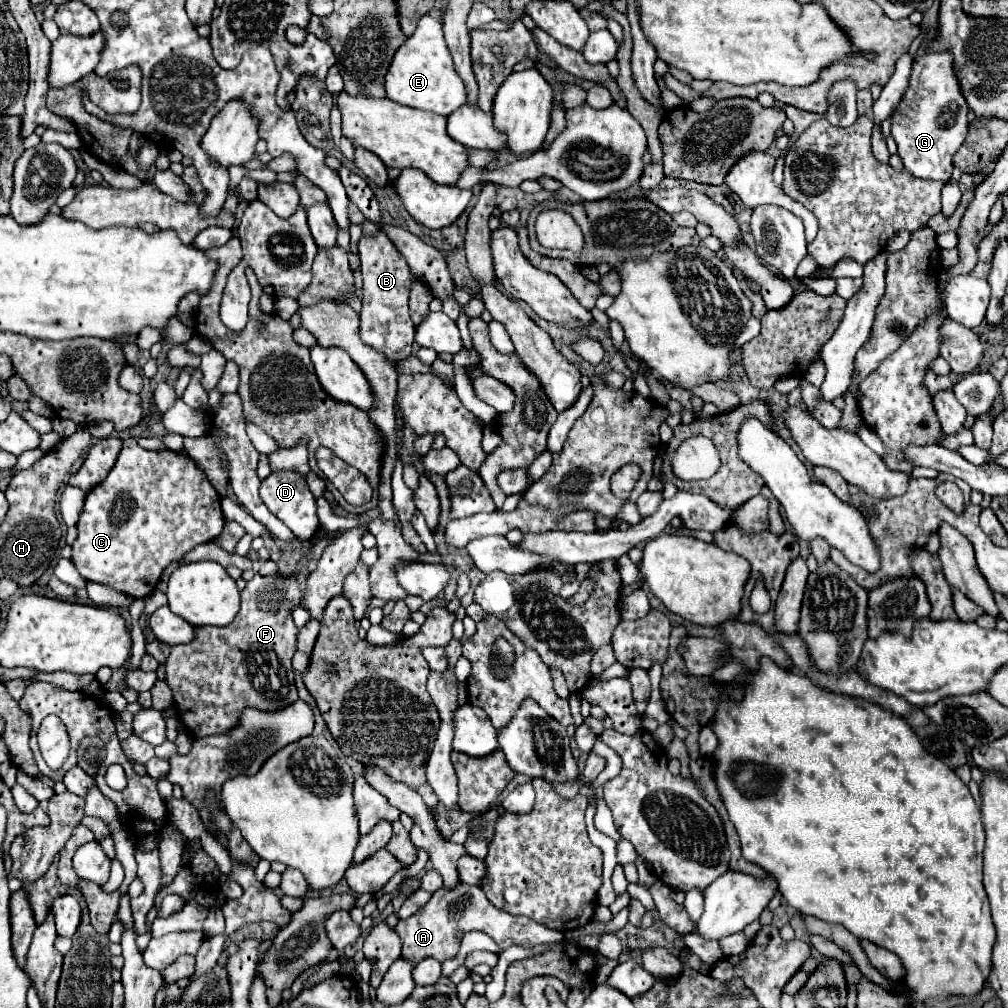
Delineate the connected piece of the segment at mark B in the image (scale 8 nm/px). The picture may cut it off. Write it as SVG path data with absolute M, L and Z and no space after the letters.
M379 230L377 234L363 236L359 240L359 258L361 258L361 274L363 274L363 308L361 308L361 340L379 350L393 364L411 356L415 326L409 318L409 290L407 278L411 278L411 270L405 258L395 250L391 240Z

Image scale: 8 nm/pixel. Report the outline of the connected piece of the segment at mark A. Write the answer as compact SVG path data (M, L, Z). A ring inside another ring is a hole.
M459 884L455 888L447 888L447 886L439 888L431 896L431 900L423 906L423 910L419 910L407 920L399 920L395 930L403 942L403 958L411 964L417 964L425 958L435 958L441 962L447 958L453 958L461 946L461 938L457 936L459 932L463 934L471 930L485 932L497 942L501 950L509 948L511 944L535 946L535 944L545 944L545 942L561 942L565 938L565 934L559 930L547 930L547 926L541 926L531 918L511 916L495 908L483 894L481 886L467 886L467 884Z

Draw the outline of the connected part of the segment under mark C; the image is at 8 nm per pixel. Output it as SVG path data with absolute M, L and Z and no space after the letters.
M127 438L123 440L123 450L109 476L87 492L85 508L77 522L79 536L73 542L71 560L85 580L107 584L117 592L133 598L145 598L155 590L161 572L173 560L197 544L217 538L223 522L225 518L221 512L221 496L189 456L181 456L171 450L149 452L143 450L135 438Z

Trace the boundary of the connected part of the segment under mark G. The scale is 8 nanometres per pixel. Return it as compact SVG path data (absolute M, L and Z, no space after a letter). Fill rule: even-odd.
M921 54L913 62L909 88L901 104L891 114L891 134L897 142L905 168L927 180L947 182L951 178L951 158L967 136L967 102L951 70L951 54Z

